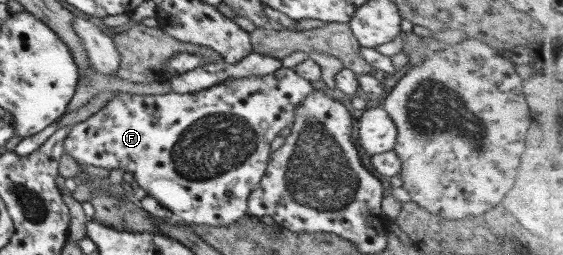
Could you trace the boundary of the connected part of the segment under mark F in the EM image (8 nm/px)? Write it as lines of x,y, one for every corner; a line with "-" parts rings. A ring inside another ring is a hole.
281,67
277,72
266,74
265,76
249,76
247,78
235,78
227,82
219,82
215,86
200,90
199,92
189,94
177,94
171,91
167,94
140,95
117,92
98,112
91,115
83,122
79,122
70,128
69,134
66,134
64,149
65,154
75,158
80,164
91,164
91,166
100,166
101,168
113,169
121,168
123,172
132,172
139,186
145,190
147,195
153,197
166,210
172,213
172,218
179,223
205,226
227,226
233,225
237,220
247,214
247,200
253,190
258,188
259,181
265,174
268,161
272,156
271,142
277,138
279,132
287,126
291,127
295,118
295,111
300,107
301,101
304,101
315,90
311,81
305,80
293,69

